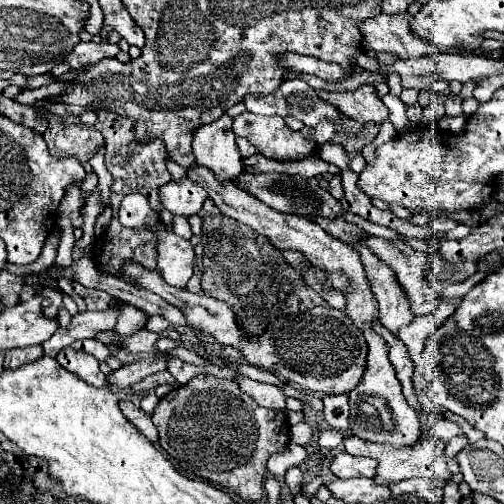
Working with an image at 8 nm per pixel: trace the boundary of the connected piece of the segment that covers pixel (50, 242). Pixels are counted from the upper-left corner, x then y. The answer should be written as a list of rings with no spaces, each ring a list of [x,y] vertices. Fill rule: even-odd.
[[[53,229],[53,231],[51,231],[51,237],[47,237],[47,245],[43,247],[43,253],[39,255],[37,261],[23,266],[6,262],[5,269],[16,275],[43,273],[49,265],[53,265],[53,261],[55,261],[55,257],[57,257],[57,247],[59,247],[59,243],[61,243],[61,229]]]

